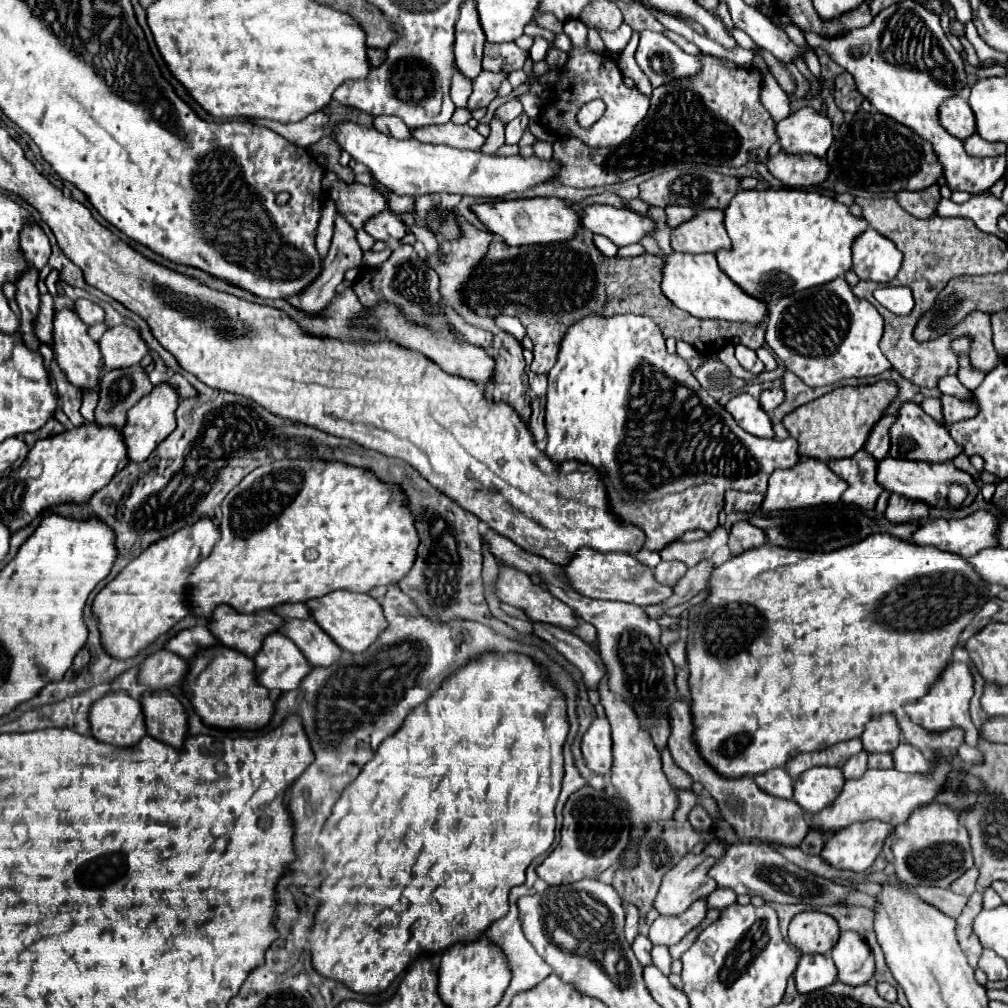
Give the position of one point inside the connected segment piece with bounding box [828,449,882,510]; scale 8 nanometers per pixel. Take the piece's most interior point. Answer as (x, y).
(859, 471)

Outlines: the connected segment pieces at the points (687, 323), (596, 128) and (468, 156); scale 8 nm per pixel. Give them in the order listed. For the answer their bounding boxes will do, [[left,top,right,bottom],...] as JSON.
[[466,231,766,373],[540,19,650,147],[334,123,560,199]]

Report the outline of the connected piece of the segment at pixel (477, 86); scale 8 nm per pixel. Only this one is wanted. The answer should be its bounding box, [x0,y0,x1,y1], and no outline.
[468,71,508,109]

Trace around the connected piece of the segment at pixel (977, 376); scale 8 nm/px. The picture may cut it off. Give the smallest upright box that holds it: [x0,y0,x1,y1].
[957,354,985,391]

